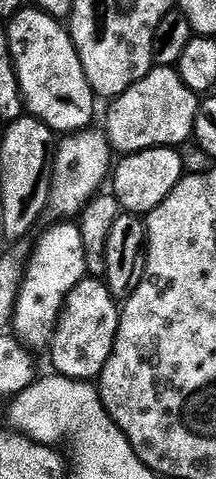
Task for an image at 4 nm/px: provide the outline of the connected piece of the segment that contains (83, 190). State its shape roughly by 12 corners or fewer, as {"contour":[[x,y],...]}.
{"contour":[[68,134],[55,152],[50,213],[71,220],[104,189],[104,135]]}

